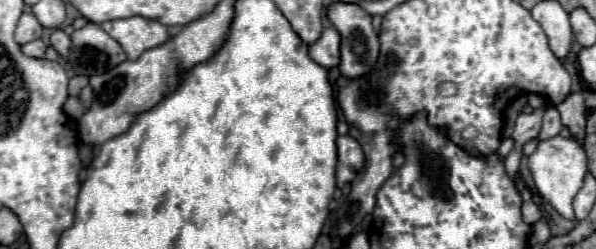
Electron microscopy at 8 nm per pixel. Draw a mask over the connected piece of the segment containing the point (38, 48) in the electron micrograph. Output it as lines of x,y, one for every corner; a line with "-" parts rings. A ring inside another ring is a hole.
41,39
21,45
21,51
23,51
27,57
45,57
45,49
47,49
47,45
45,45

